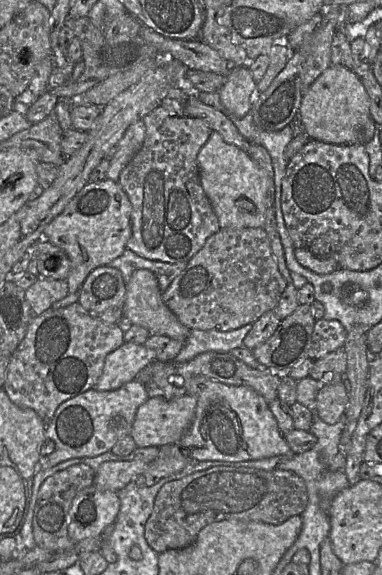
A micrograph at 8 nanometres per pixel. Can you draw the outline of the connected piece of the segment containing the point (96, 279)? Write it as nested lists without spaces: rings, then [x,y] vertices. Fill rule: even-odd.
[[[109,265],[92,270],[79,290],[78,303],[95,319],[115,324],[123,320],[126,284],[121,272]]]

